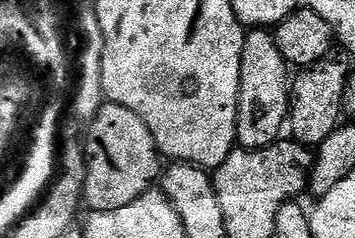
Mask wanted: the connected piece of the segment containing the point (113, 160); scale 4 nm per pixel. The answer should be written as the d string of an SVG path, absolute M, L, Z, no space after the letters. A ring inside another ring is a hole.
M106 103L88 129L89 137L87 133L84 142L87 158L84 204L88 208L90 205L93 213L119 211L119 207L127 207L127 203L135 203L135 199L150 192L152 185L149 184L153 180L154 184L159 177L159 154L147 123L143 123L135 111L127 111L127 107Z

